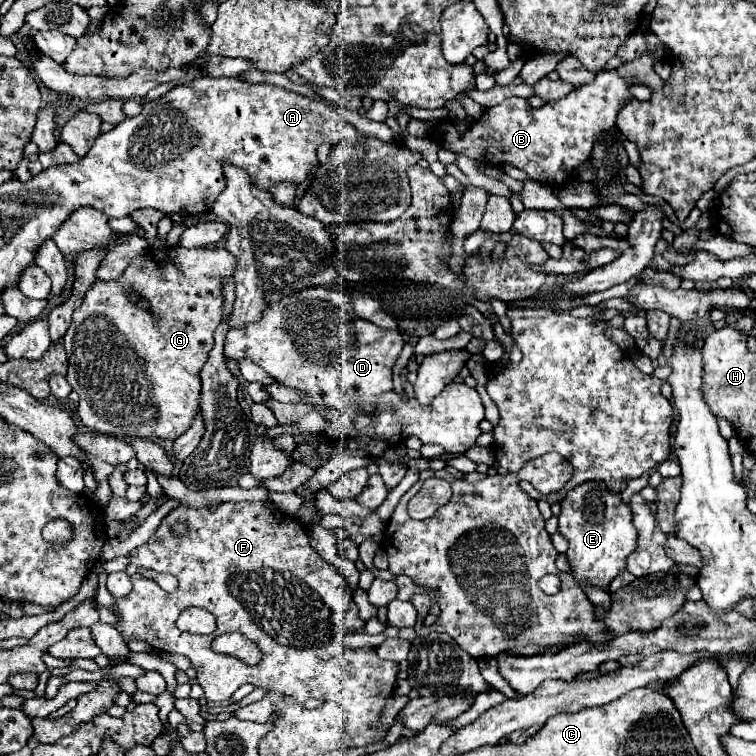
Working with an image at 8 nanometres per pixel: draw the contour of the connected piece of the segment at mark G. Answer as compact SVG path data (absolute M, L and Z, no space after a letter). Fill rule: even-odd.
M176 246L176 248L166 248L166 250L146 250L142 256L134 258L130 262L130 266L124 270L124 274L118 280L94 282L90 286L90 290L84 296L82 306L72 316L72 324L66 332L66 336L62 338L64 350L68 354L68 364L70 364L66 378L68 378L68 384L72 386L72 390L80 394L78 416L88 430L112 434L112 436L142 436L142 438L160 438L160 440L174 440L180 434L184 434L184 430L188 430L188 426L200 412L200 370L202 370L204 362L208 360L208 352L214 346L214 330L222 318L222 286L234 274L234 268L236 268L236 258L226 248L186 250L186 248ZM128 288L136 290L144 300L148 300L152 310L142 310L136 304L132 304L128 298Z

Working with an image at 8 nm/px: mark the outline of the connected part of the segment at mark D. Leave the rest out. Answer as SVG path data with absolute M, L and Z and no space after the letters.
M310 286L266 306L258 322L244 328L230 328L224 340L224 356L234 362L252 360L262 370L266 370L278 384L294 388L306 398L304 404L312 404L326 418L328 426L322 432L328 442L336 444L338 450L358 450L366 456L380 456L388 448L404 444L408 436L416 436L422 444L440 444L448 454L464 454L474 446L480 436L478 424L484 420L484 406L476 392L460 382L450 382L428 406L420 406L414 398L404 400L392 386L392 368L402 352L404 334L400 330L384 330L372 322L364 322L352 310L352 296L344 288L324 288Z

